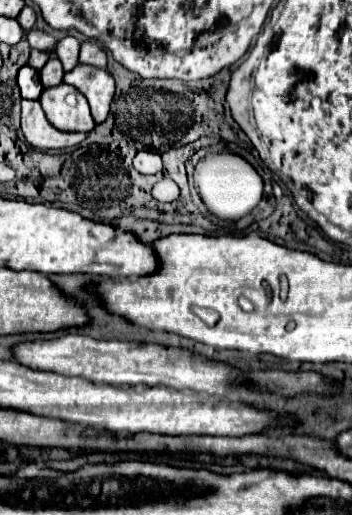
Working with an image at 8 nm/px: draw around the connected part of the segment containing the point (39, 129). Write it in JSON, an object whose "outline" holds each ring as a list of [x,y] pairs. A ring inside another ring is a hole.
{"outline":[[[37,100],[21,102],[21,132],[27,144],[37,150],[59,150],[67,146],[77,146],[87,138],[87,134],[61,132],[51,126]]]}

